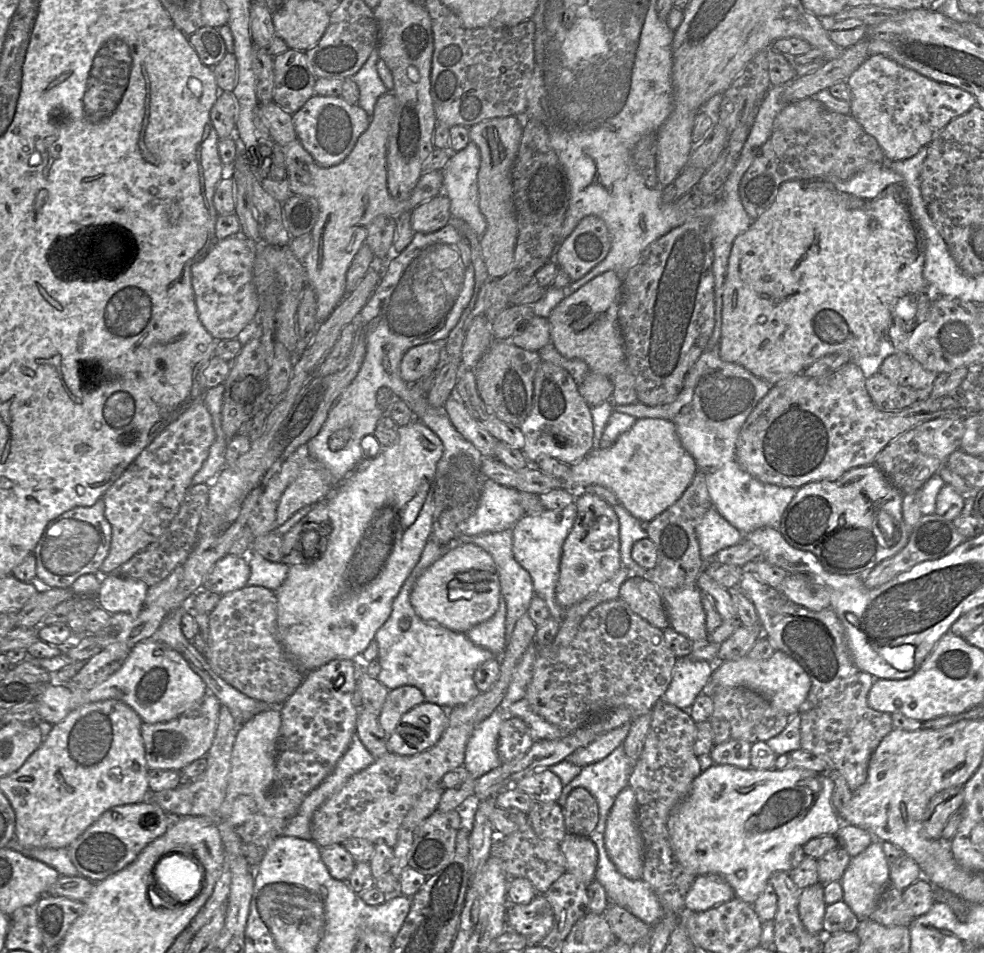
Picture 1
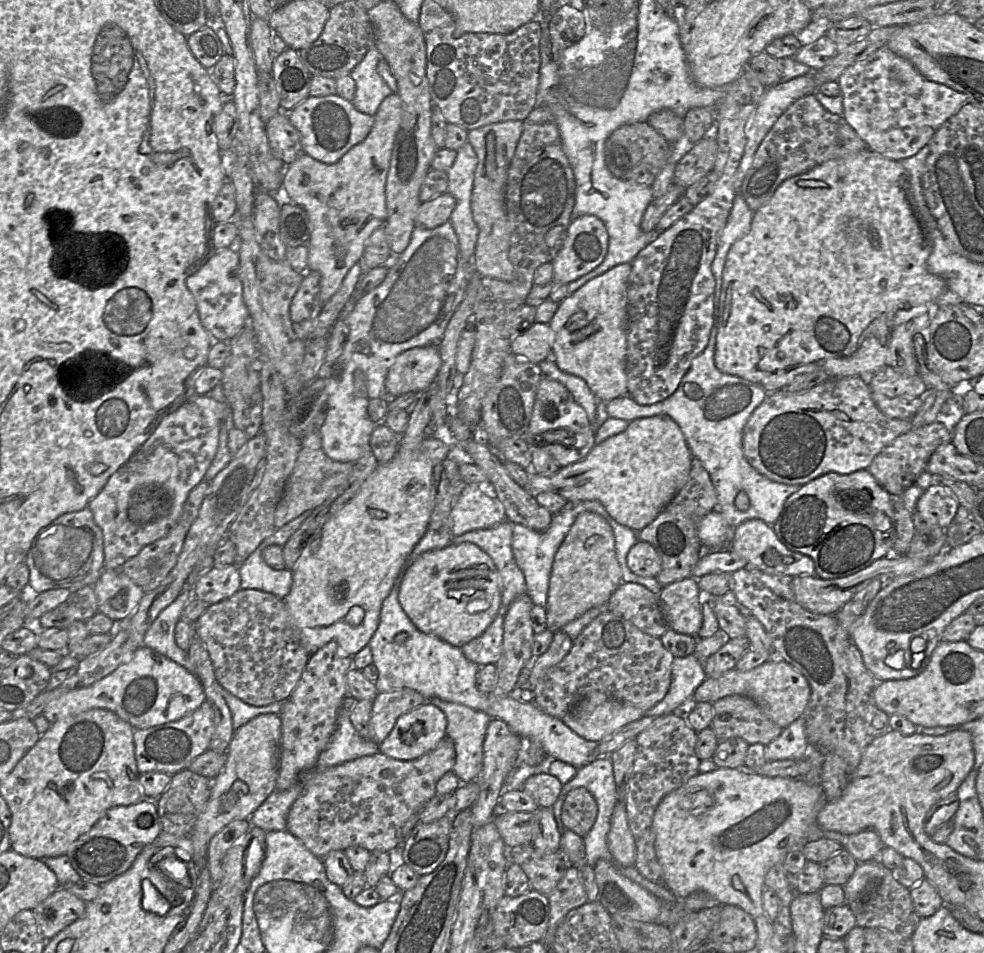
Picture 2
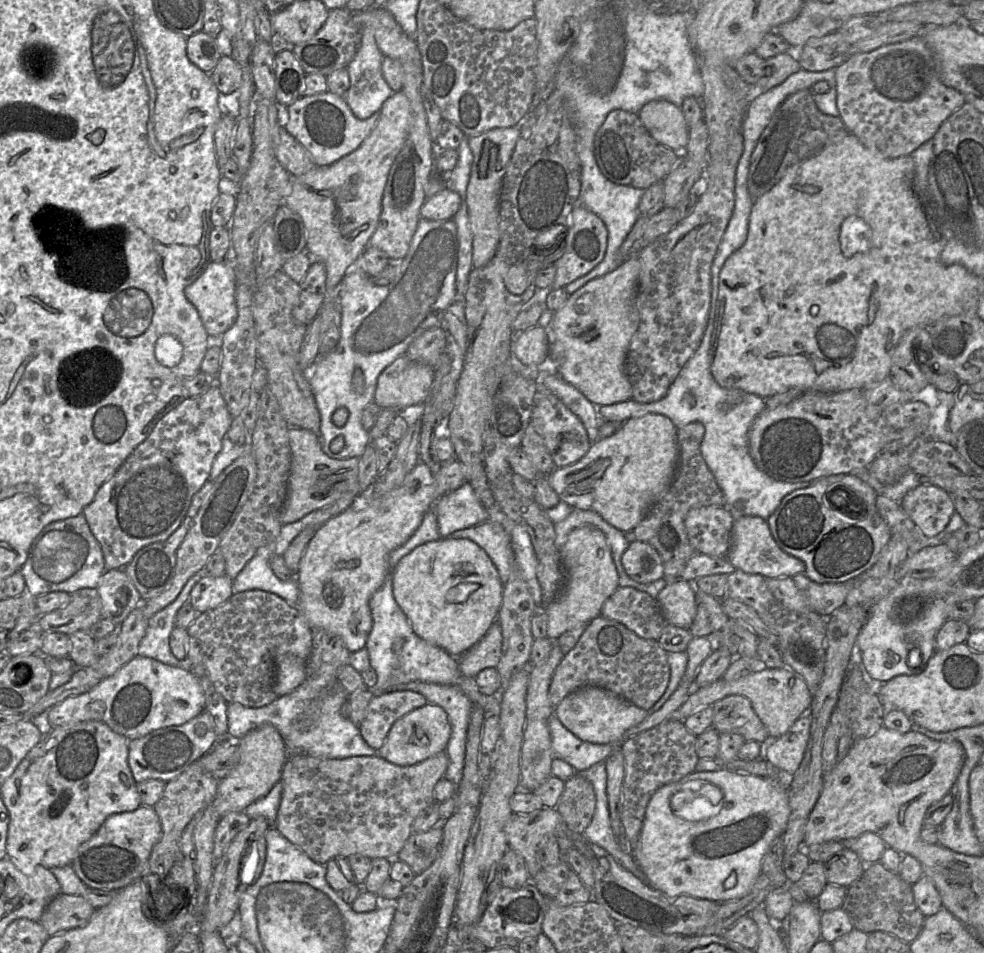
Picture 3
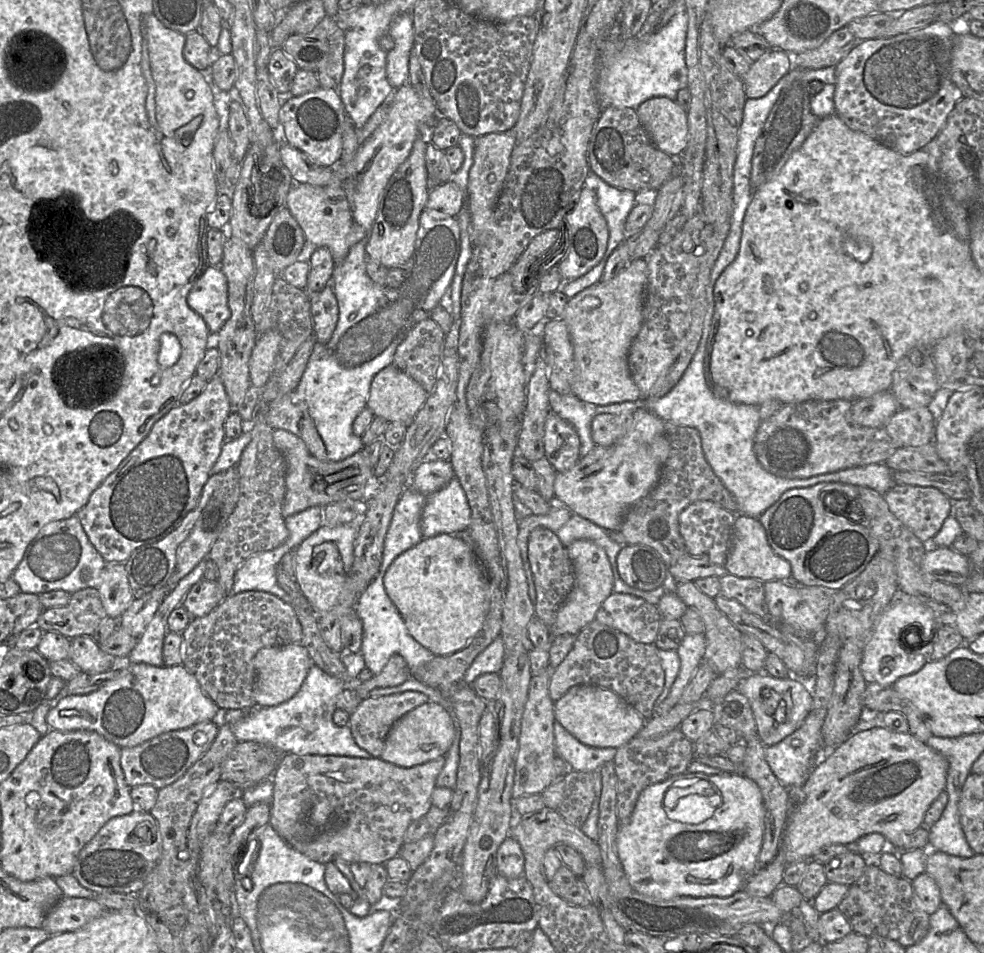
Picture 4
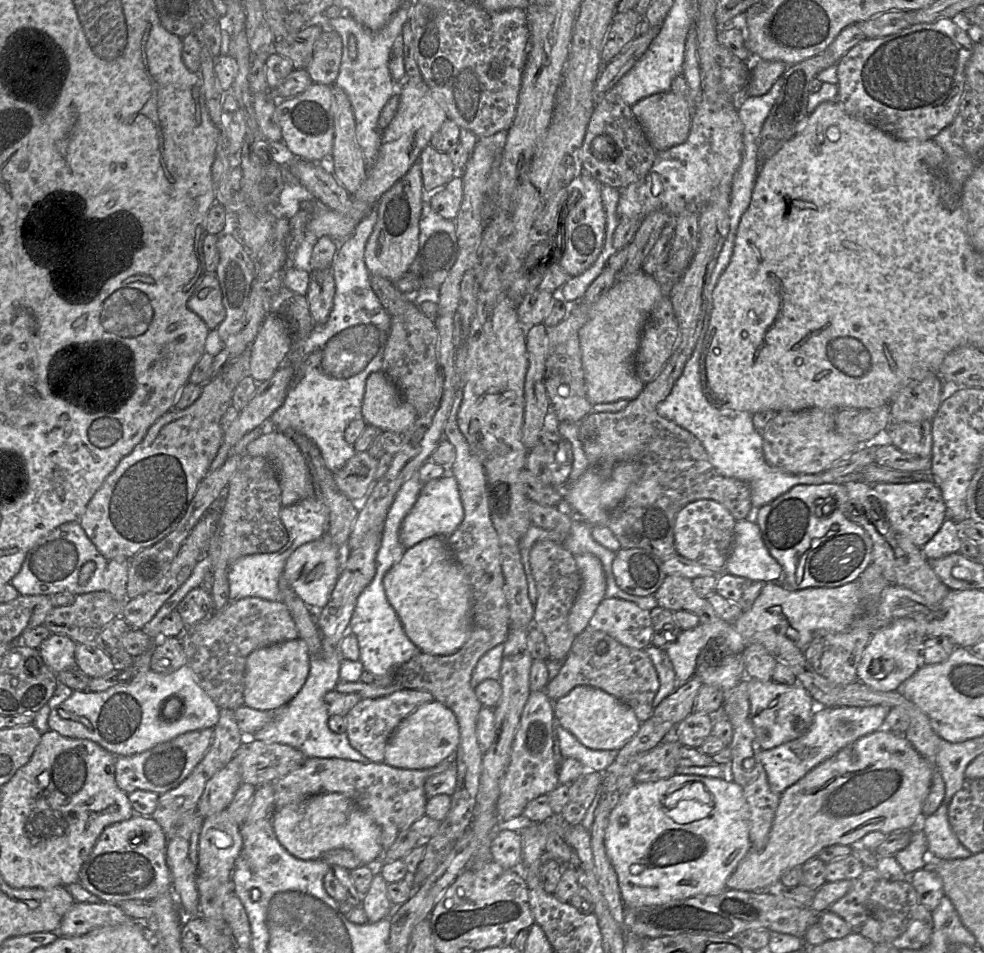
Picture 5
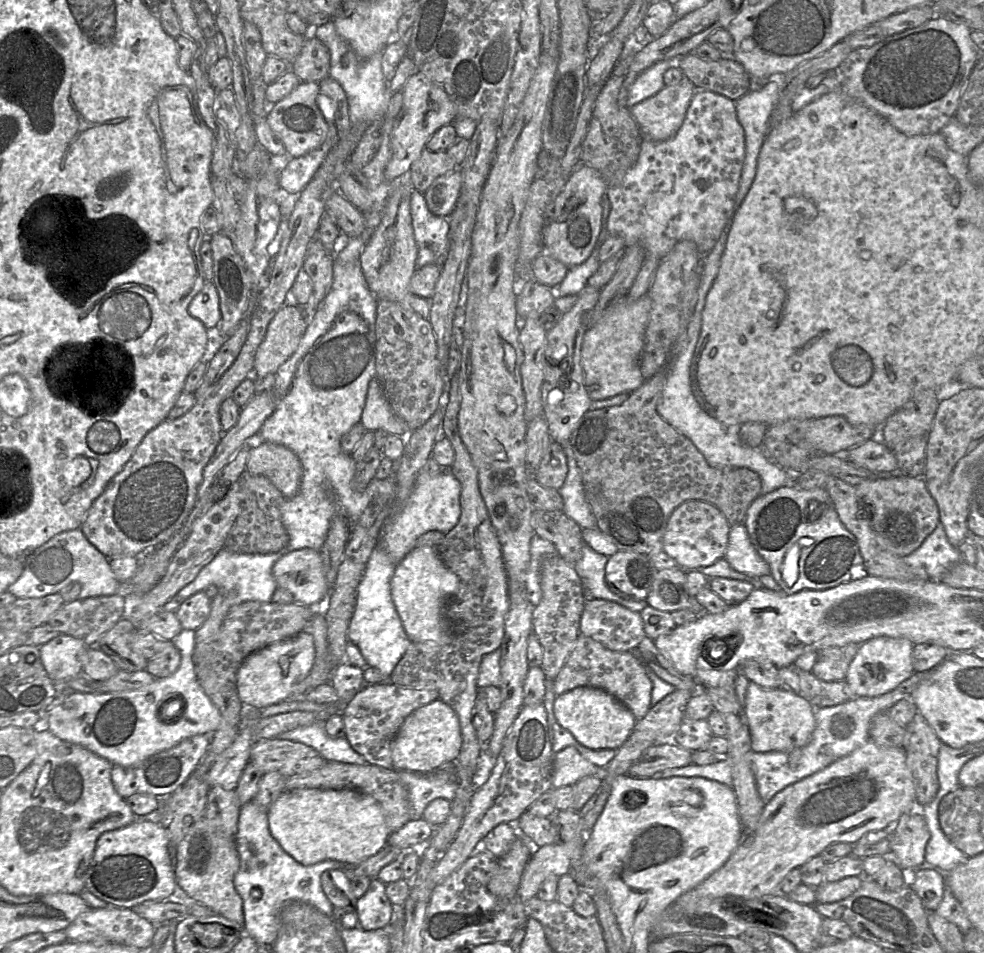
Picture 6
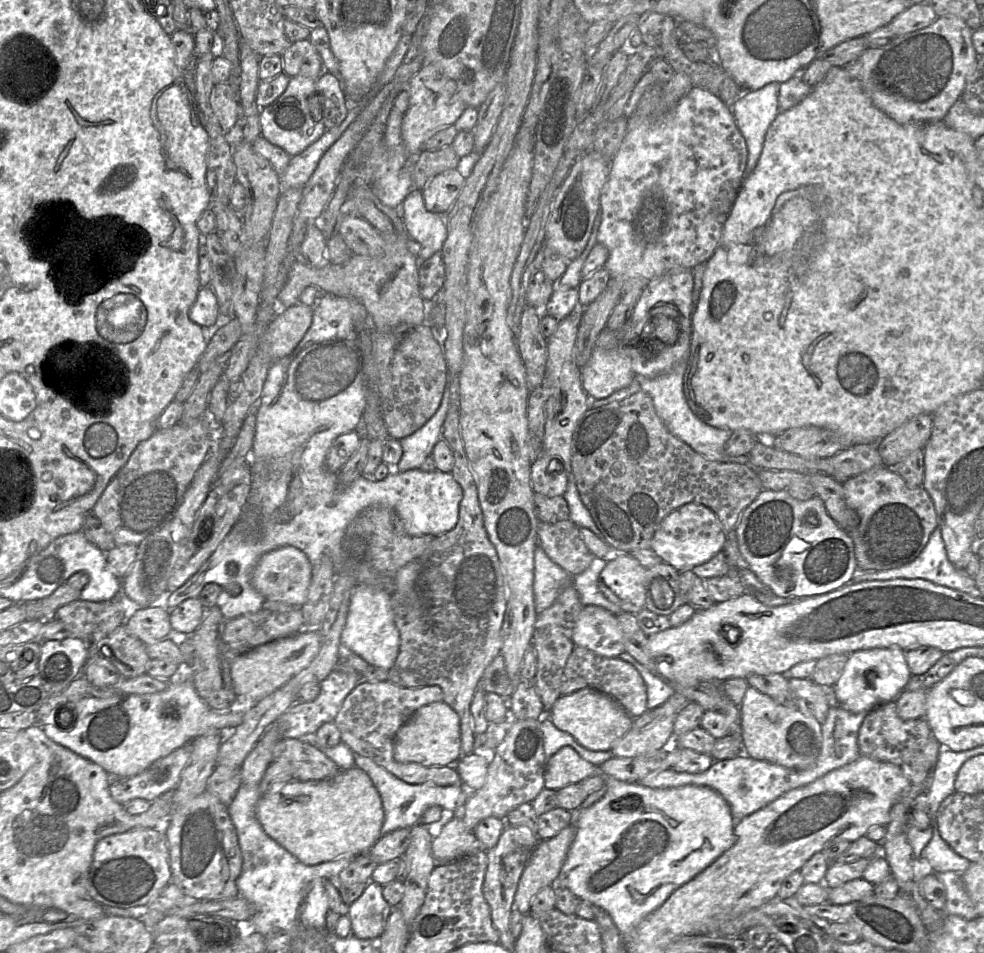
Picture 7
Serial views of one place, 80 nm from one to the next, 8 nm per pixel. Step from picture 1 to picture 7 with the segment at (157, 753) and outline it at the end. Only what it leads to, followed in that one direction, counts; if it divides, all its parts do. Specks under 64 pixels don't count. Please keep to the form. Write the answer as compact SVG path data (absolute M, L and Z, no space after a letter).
M191 744L174 750L155 760L144 771L134 776L108 775L108 788L113 800L121 805L141 798L153 802L163 793L174 790L191 756Z

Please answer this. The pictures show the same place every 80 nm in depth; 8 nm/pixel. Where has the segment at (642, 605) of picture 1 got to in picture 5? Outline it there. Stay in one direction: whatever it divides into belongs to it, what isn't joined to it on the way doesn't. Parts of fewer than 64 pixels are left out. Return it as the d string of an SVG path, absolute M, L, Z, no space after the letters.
M605 597L596 608L588 627L607 633L621 644L634 648L645 649L651 645L653 635L650 611L641 609L634 602L620 598Z

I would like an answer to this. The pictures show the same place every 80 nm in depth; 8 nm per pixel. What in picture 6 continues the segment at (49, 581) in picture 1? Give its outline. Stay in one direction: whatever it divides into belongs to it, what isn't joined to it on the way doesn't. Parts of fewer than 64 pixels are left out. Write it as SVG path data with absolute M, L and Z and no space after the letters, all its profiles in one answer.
M80 528L61 532L35 549L27 557L21 575L7 590L16 598L38 598L59 593L71 582L80 583L80 599L123 592L123 585L110 569L109 559L86 539Z

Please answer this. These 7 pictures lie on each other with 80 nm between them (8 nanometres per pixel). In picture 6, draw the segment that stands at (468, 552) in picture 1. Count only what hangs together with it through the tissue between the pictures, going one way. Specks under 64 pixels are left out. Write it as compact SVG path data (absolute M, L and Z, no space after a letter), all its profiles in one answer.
M415 547L395 566L390 593L403 629L412 643L446 644L452 640L444 611L457 588L457 576L442 562L436 547Z

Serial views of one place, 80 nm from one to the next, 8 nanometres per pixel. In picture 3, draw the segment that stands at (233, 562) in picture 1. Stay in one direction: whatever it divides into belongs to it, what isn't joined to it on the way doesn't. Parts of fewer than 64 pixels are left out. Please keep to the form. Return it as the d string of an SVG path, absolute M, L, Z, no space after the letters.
M226 574L219 577L206 575L192 588L188 601L195 610L204 613L220 606L233 594L233 580Z

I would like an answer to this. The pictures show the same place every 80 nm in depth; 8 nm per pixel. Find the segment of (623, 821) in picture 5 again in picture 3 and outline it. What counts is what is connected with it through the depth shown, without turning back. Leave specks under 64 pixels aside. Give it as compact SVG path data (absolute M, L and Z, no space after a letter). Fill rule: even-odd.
M720 767L716 771L694 771L678 782L660 787L649 800L639 839L632 850L632 856L645 874L647 883L670 897L687 895L724 902L746 896L762 873L763 857L786 829L790 815L787 790L789 778L785 781L786 786L777 779L742 775ZM704 783L711 783L721 790L722 801L718 813L699 821L689 821L676 816L670 806L672 795L681 790L697 791Z

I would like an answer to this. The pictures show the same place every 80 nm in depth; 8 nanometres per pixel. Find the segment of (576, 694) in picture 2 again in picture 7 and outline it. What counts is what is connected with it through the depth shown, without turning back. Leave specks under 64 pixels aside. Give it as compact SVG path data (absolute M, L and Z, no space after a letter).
M575 647L568 657L561 680L561 696L581 689L593 689L610 697L632 718L643 715L647 709L647 691L637 669L619 658L605 658L584 647Z

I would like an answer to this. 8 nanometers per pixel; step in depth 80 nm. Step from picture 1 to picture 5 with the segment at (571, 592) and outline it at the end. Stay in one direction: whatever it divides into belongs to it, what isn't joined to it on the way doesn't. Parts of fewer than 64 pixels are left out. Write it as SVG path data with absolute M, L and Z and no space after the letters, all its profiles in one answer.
M585 553L575 556L581 587L568 615L568 626L576 636L587 626L599 603L605 598L606 578L601 561Z

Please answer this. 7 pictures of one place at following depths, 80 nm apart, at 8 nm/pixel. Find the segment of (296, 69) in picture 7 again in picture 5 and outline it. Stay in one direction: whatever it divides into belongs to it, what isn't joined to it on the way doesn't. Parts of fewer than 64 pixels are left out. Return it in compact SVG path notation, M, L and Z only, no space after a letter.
M324 31L313 45L313 55L306 71L313 83L332 86L342 59L342 39L335 31Z

